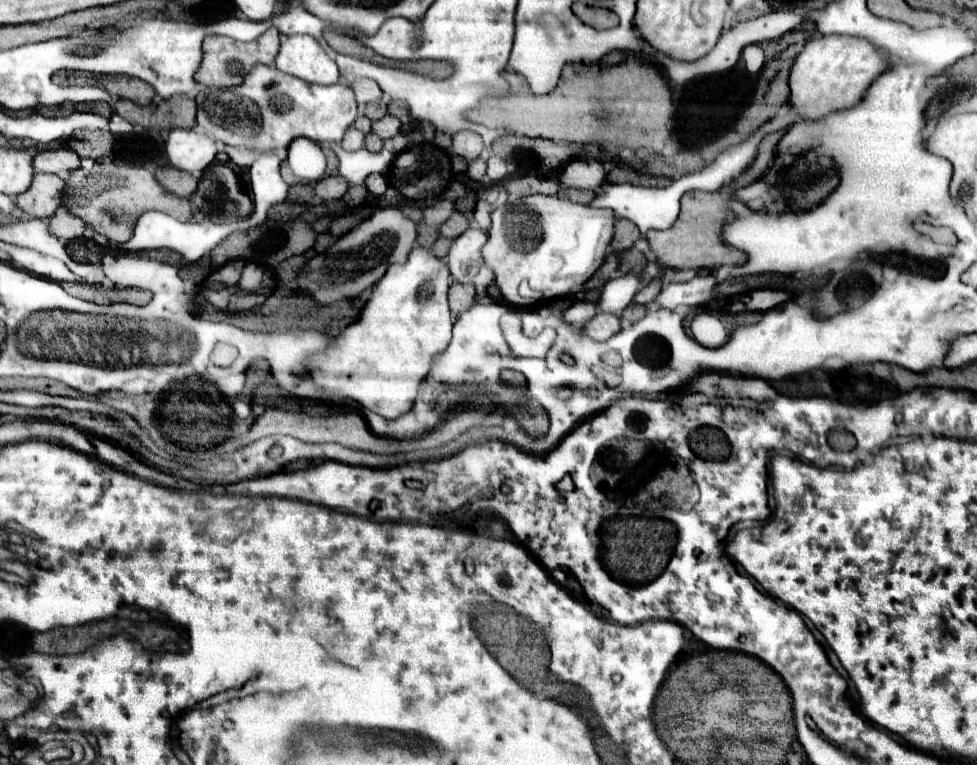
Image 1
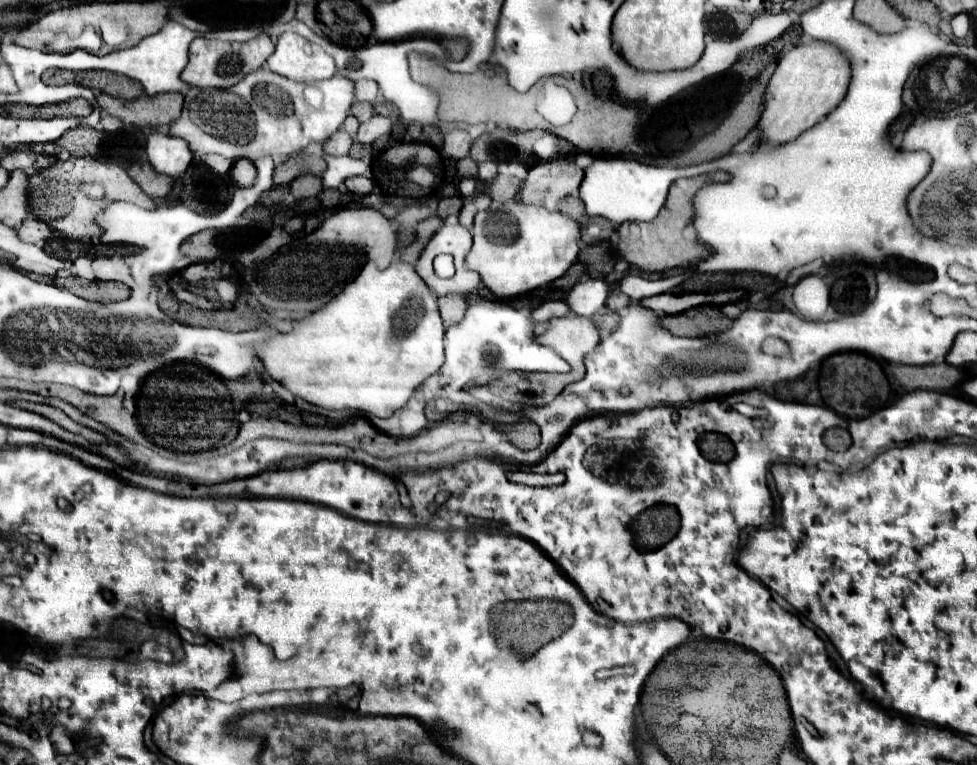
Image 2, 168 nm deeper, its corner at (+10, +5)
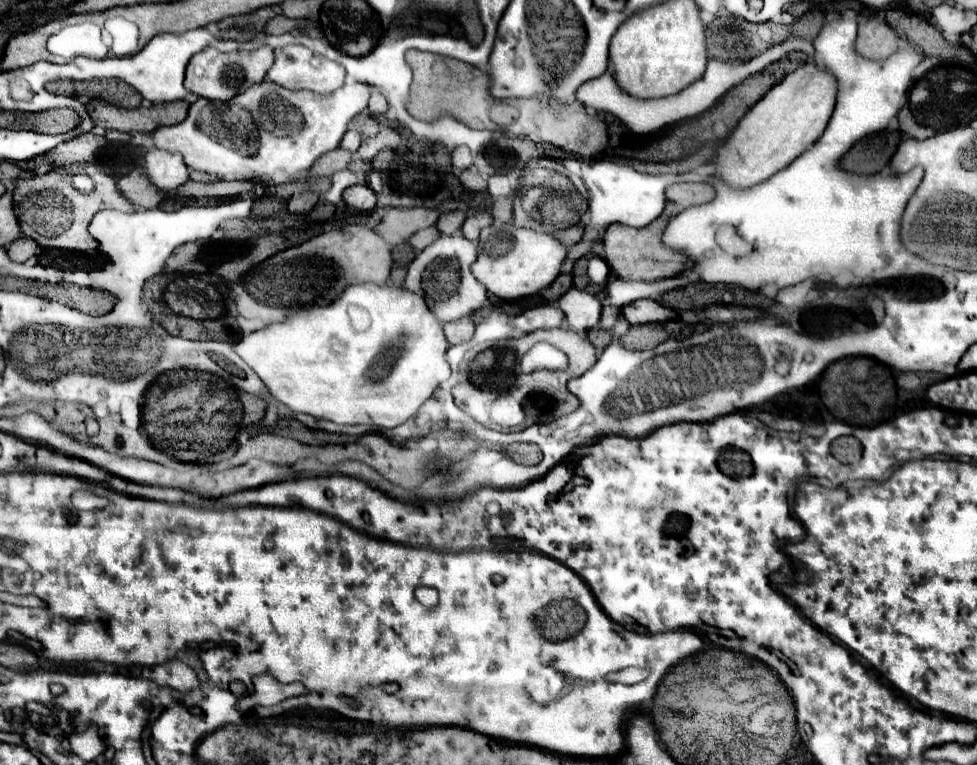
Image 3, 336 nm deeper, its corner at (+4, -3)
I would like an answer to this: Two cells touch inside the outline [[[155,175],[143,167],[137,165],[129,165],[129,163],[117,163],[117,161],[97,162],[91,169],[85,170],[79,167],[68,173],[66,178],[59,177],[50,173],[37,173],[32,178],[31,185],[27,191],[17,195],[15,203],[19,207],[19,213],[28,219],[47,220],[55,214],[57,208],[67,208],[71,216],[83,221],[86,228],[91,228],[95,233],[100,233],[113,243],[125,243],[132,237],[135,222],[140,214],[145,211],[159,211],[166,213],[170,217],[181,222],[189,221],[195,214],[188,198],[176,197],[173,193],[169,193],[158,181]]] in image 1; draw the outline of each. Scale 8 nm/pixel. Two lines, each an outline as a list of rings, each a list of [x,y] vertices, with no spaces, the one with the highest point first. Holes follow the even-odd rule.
[[[117,161],[97,162],[88,170],[79,167],[64,178],[61,207],[67,208],[71,216],[83,221],[86,228],[104,235],[113,243],[128,241],[132,237],[135,222],[145,211],[163,212],[181,222],[192,219],[196,211],[188,198],[174,196],[154,178],[151,170]]]
[[[37,173],[27,191],[17,195],[19,213],[28,219],[47,220],[61,207],[64,178],[50,173]]]

